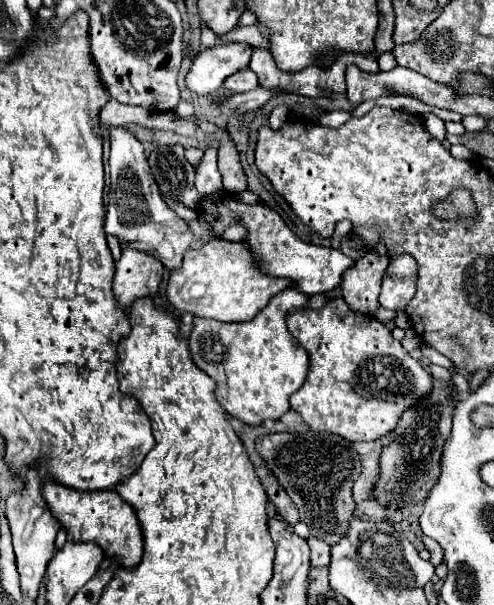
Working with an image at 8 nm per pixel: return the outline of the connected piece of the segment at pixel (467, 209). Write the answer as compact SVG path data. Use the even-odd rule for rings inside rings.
M457 190L445 202L435 204L435 216L439 218L459 218L459 216L477 218L477 208L469 196L469 190Z

